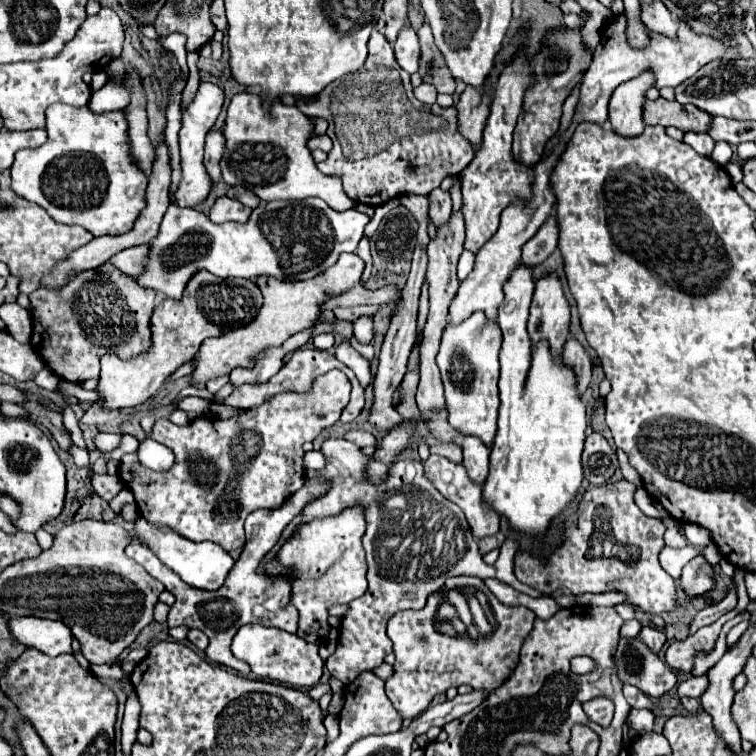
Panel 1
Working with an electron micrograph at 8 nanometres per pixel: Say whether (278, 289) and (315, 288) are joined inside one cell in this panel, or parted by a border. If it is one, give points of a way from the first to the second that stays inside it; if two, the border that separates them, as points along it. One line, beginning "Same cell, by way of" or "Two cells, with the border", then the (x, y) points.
Same cell, by way of (296, 294)

